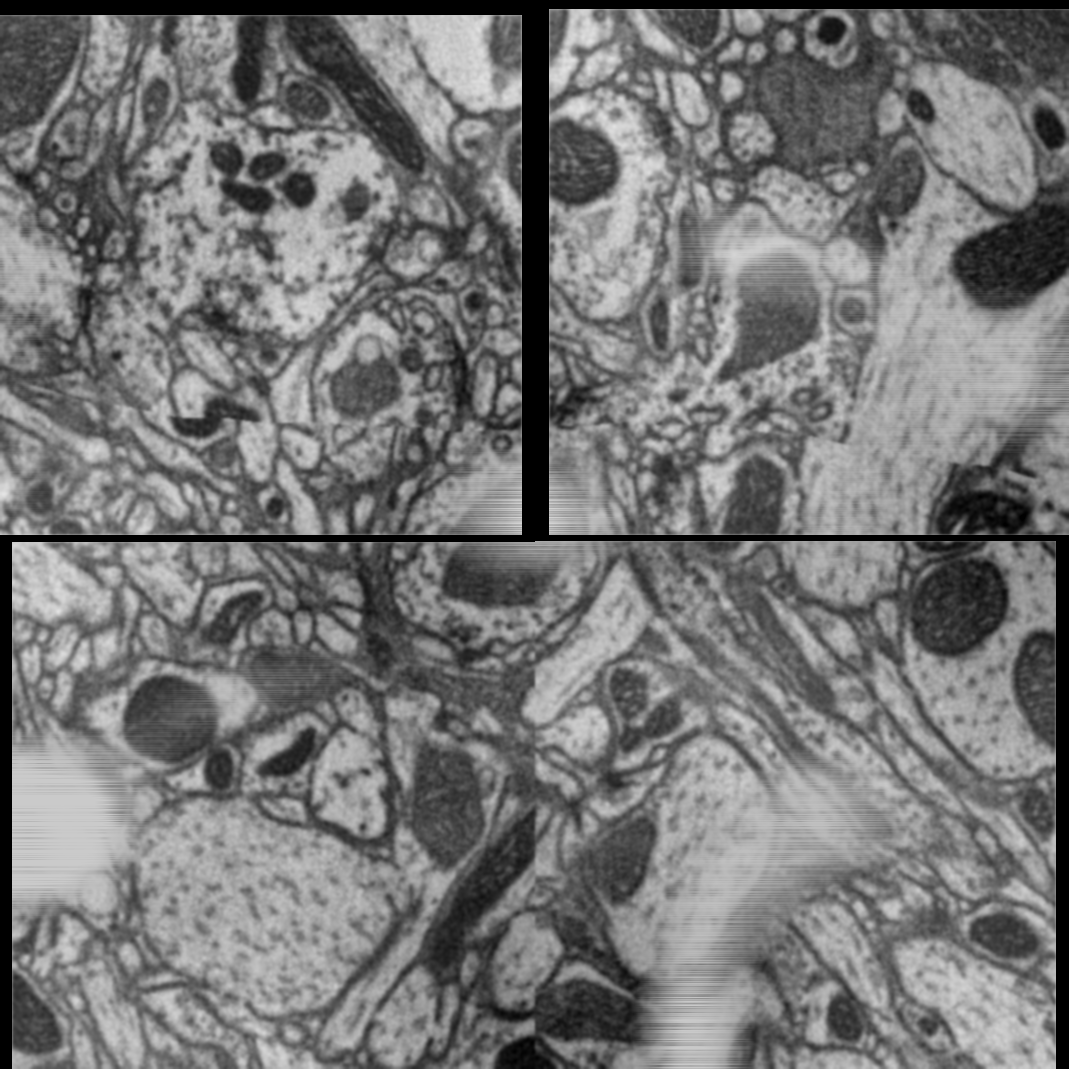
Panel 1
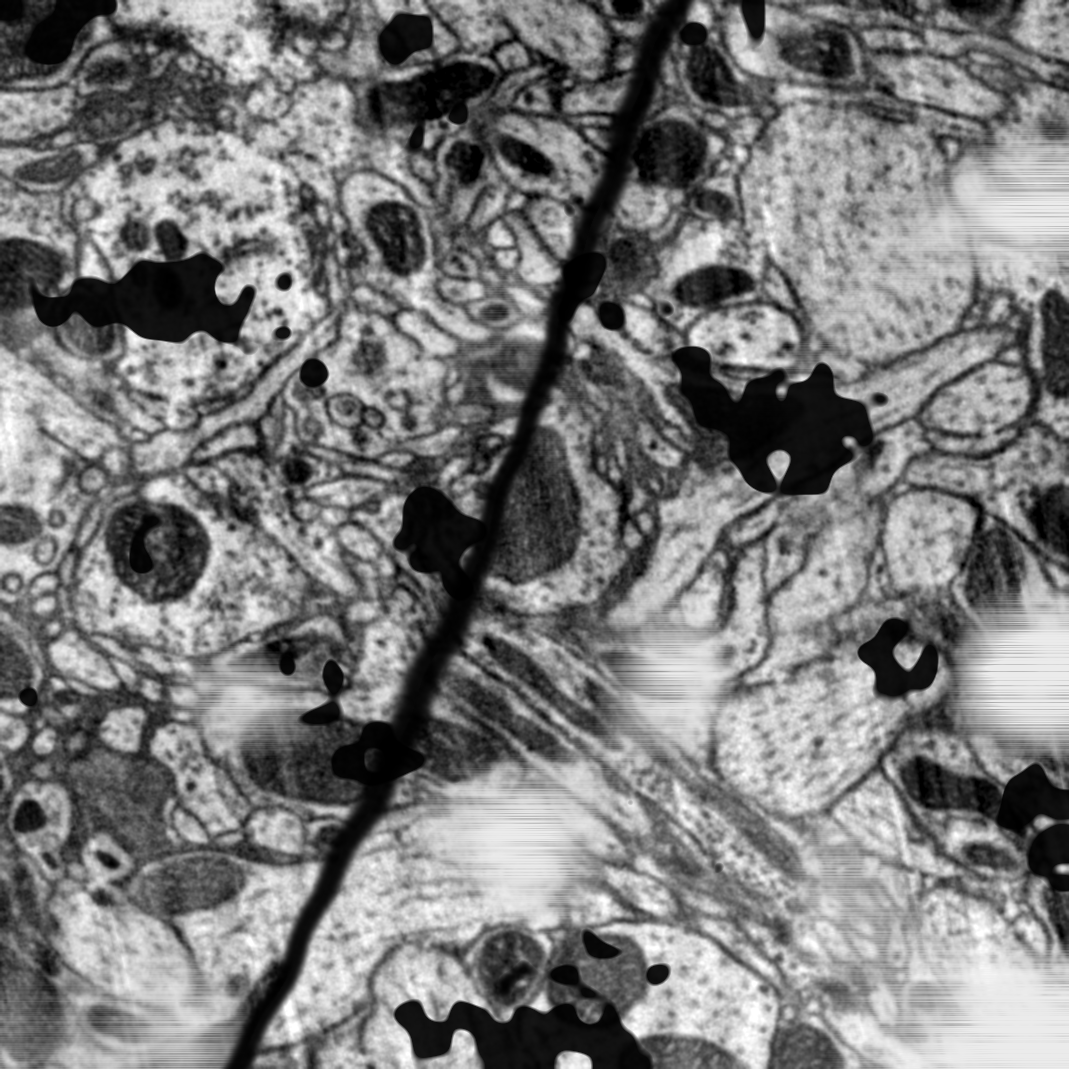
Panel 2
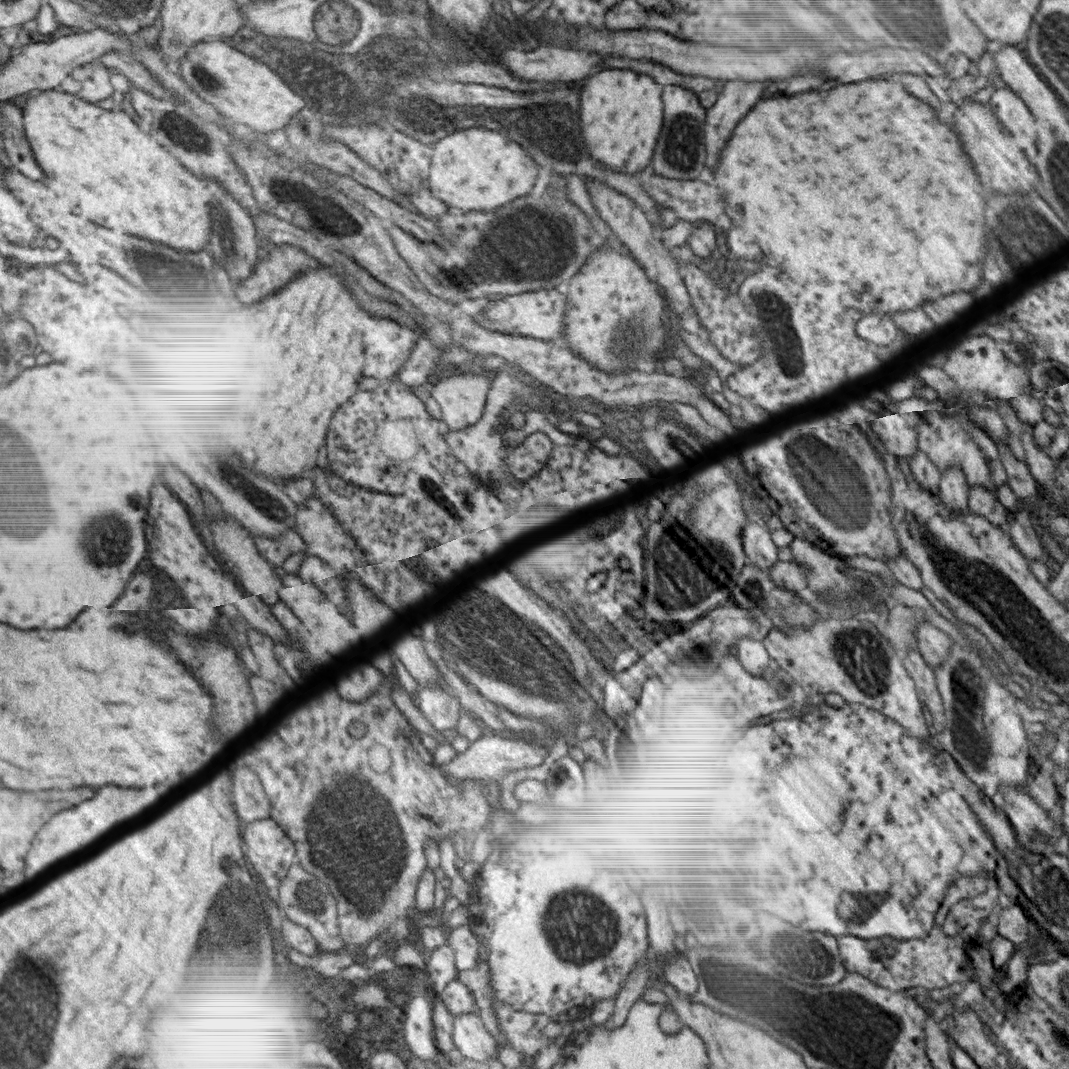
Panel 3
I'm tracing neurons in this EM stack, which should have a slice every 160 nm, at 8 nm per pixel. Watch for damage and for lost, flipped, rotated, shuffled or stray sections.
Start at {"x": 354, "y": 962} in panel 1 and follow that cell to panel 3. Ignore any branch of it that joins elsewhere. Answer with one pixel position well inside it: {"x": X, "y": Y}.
{"x": 863, "y": 193}

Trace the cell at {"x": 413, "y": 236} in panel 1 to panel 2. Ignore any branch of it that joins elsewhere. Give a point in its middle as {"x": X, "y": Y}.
{"x": 242, "y": 436}

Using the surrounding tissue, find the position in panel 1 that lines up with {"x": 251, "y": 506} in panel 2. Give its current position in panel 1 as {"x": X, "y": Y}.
{"x": 496, "y": 255}

